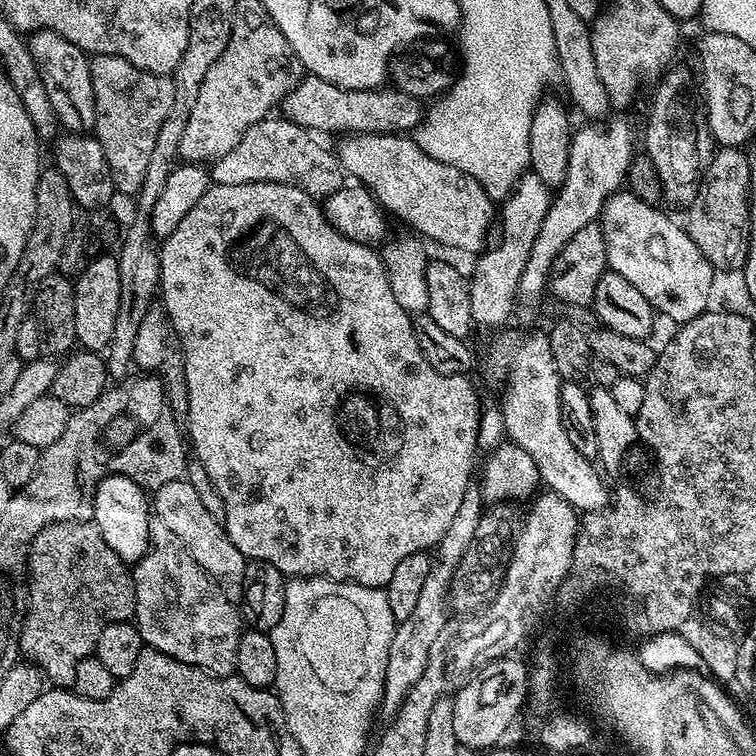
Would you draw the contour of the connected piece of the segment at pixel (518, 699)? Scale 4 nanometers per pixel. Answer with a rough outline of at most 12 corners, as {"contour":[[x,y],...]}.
{"contour":[[492,661],[455,693],[459,745],[491,749],[528,698],[529,665]]}

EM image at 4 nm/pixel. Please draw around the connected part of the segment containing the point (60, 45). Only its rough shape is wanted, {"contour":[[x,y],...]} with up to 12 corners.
{"contour":[[56,31],[27,45],[59,125],[96,124],[87,53]]}

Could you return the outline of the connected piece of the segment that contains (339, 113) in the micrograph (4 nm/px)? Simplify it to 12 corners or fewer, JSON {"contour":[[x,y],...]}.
{"contour":[[311,74],[283,119],[313,134],[408,134],[422,104],[395,86],[346,90]]}

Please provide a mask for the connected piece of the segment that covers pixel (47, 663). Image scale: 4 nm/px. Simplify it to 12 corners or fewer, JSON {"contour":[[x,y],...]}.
{"contour":[[95,523],[30,545],[20,651],[71,689],[136,590]]}

